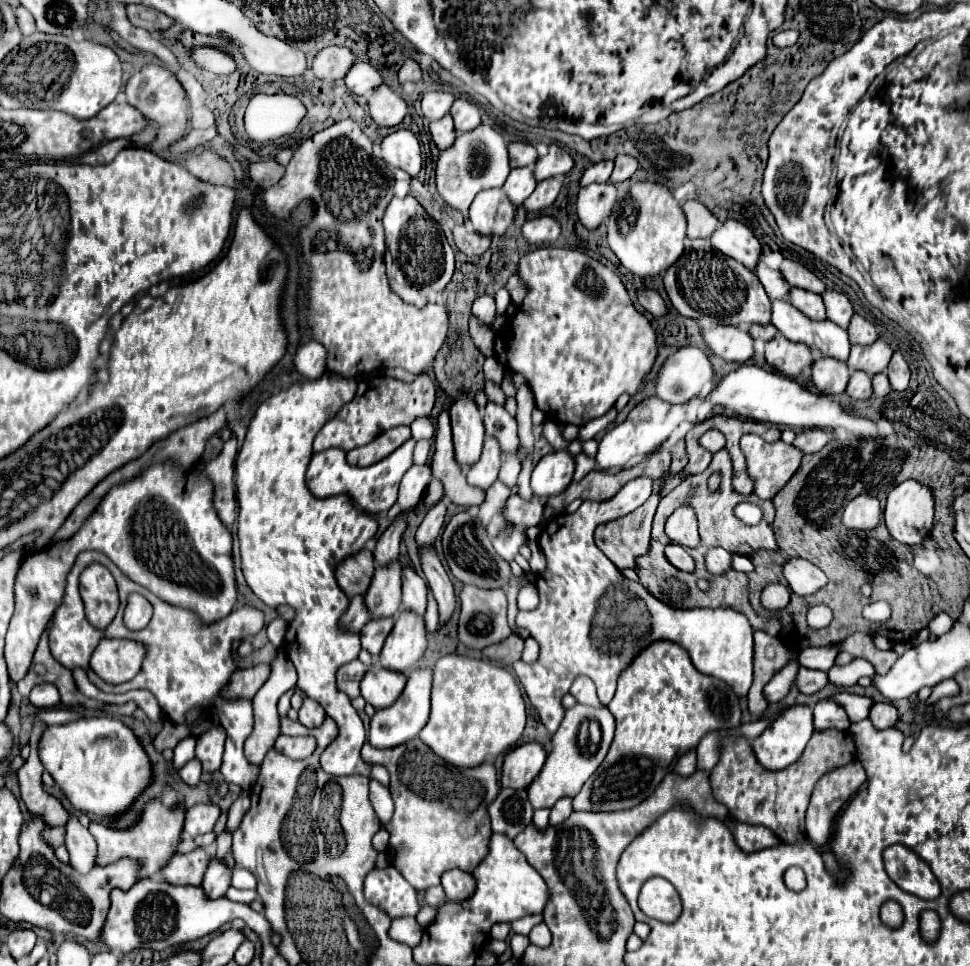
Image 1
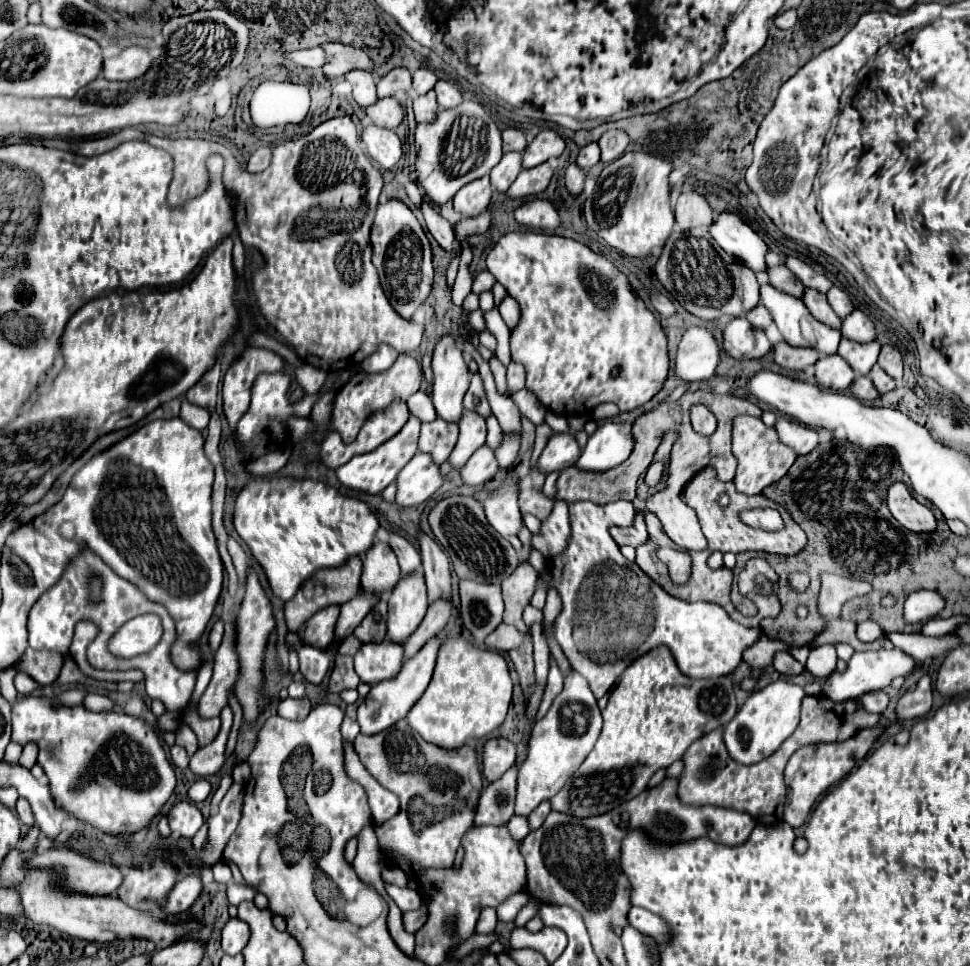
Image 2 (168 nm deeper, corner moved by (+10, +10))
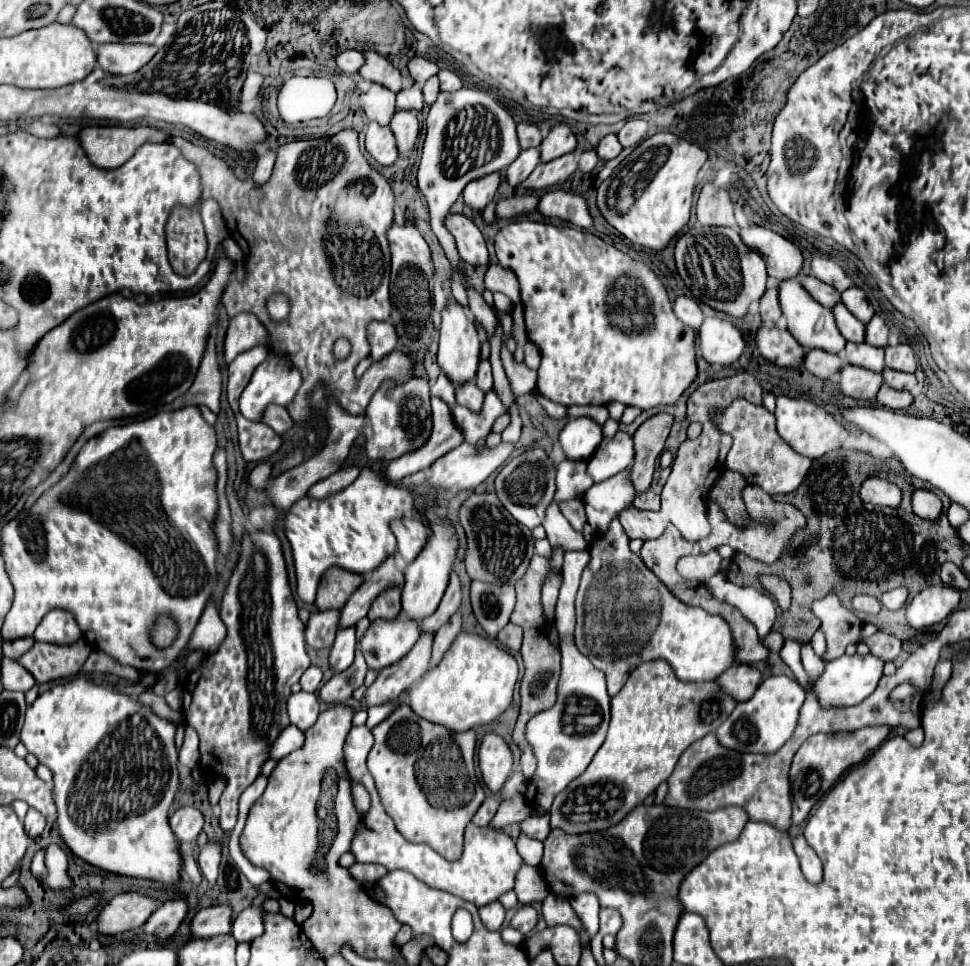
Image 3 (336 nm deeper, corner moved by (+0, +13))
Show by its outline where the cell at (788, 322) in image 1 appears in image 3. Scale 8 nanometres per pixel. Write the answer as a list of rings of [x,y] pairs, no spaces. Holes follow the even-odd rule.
[[[796,279],[782,281],[778,291],[780,291],[780,307],[782,307],[782,313],[788,321],[788,331],[798,339],[798,343],[802,347],[824,349],[828,353],[840,353],[844,349],[846,339],[840,335],[836,321],[832,319],[832,311],[822,307],[820,303],[816,303],[812,299],[812,295],[808,295],[808,291],[804,291],[804,287]]]

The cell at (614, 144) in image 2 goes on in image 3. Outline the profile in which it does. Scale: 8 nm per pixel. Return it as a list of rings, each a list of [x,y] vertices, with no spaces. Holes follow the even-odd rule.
[[[628,119],[624,123],[624,127],[620,129],[620,133],[618,133],[618,139],[620,139],[620,143],[624,147],[638,145],[644,139],[646,131],[648,131],[648,121],[644,121],[644,119]]]

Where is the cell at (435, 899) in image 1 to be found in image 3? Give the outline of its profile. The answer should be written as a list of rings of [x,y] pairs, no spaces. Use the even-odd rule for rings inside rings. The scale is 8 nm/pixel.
[[[354,863],[348,873],[362,885],[366,887],[366,883],[370,881],[378,881],[382,875],[386,875],[386,869],[382,865],[374,865],[374,863]]]

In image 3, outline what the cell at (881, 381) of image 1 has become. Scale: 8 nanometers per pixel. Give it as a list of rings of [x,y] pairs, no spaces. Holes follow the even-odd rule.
[[[884,369],[882,375],[884,375],[884,381],[890,387],[894,387],[894,389],[908,389],[908,391],[912,391],[918,385],[916,375],[912,375],[912,373],[900,373],[900,371],[894,371],[894,369]]]

